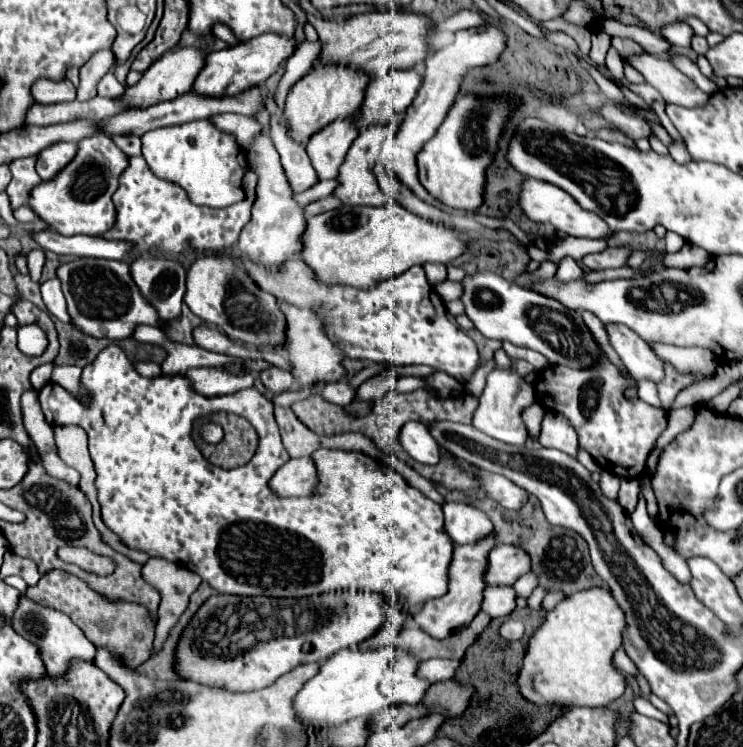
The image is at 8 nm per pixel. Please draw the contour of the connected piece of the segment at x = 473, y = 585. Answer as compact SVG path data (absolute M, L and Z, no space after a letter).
M493 532L489 536L485 536L483 540L475 542L475 544L465 544L465 546L455 546L453 552L453 562L449 566L449 590L447 594L427 600L427 604L423 604L423 608L413 614L415 622L425 630L431 632L433 638L447 638L449 634L453 634L459 628L465 628L467 624L471 624L471 620L477 616L477 612L481 610L481 602L483 602L483 590L487 588L485 582L485 572L487 572L487 554L491 552L491 548L495 546L495 536Z

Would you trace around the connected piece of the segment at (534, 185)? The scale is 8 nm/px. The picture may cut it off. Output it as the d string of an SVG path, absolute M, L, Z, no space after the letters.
M531 178L525 180L519 204L521 204L523 212L533 222L549 224L557 232L567 232L567 236L575 236L575 238L601 238L601 240L613 238L613 230L607 226L607 222L601 216L597 216L595 212L579 208L579 204L575 204L575 200L571 200L571 196L567 196L567 192L563 192L561 188L555 188L553 184L531 180Z

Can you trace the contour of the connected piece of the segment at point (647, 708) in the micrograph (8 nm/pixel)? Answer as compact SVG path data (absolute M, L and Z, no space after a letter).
M636 696L633 704L638 713L669 724L667 715L655 708L645 696Z

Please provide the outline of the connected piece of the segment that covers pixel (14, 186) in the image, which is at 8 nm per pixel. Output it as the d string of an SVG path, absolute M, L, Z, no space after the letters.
M33 156L31 160L19 160L9 166L11 174L13 174L13 178L7 186L11 208L23 206L29 198L29 190L41 182L41 178L35 172L35 160L37 160L37 156Z

